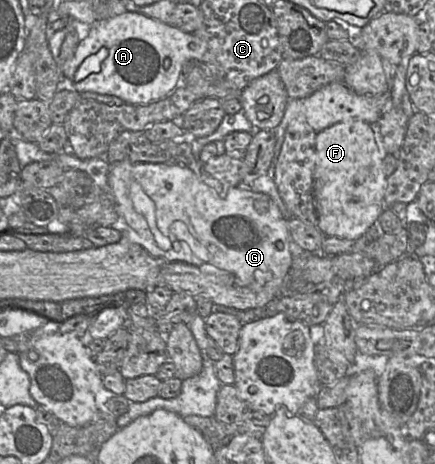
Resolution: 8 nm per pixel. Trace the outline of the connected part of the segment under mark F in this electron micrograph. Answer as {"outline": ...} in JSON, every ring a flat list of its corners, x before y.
{"outline":[[362,120,336,123,316,134,313,199,318,228,326,237,353,240,385,210,387,177,371,125]]}

